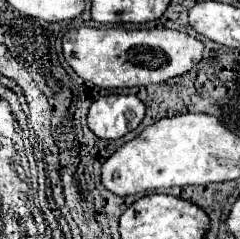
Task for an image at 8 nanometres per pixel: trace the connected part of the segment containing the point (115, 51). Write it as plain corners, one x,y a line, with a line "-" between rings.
72,28
62,38
64,58
72,70
86,82
100,88
132,88
144,84
158,84
162,80
186,74
194,64
202,60
204,44
178,30
154,28

